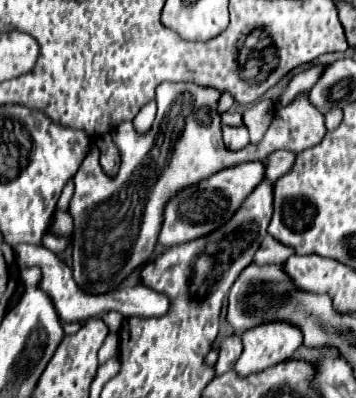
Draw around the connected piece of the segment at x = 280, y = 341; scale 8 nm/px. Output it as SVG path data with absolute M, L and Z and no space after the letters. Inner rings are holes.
M261 323L243 333L243 353L235 363L235 371L243 377L259 373L289 359L301 343L303 333L293 323Z

